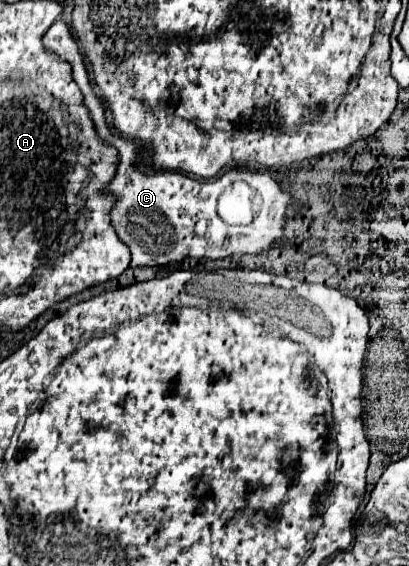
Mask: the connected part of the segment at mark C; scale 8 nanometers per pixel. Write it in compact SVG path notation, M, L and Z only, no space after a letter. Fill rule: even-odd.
M58 20L54 22L48 32L42 38L42 44L46 50L54 52L56 56L64 58L68 64L72 64L74 70L74 82L78 84L80 92L84 94L84 106L90 112L90 118L94 122L96 134L108 142L112 148L118 150L118 170L112 178L112 182L106 186L106 194L112 194L116 198L112 206L112 226L118 234L118 238L128 244L132 252L132 266L164 266L170 262L178 262L186 256L194 258L224 258L230 254L258 254L266 250L270 244L282 240L282 224L286 216L286 206L292 202L290 194L284 192L268 174L260 172L226 172L222 178L216 180L194 180L188 176L182 176L180 172L160 171L156 173L144 173L134 170L136 150L138 146L130 140L124 140L120 136L114 136L106 124L102 100L92 92L90 80L80 56L80 50L68 30L68 26ZM244 180L248 182L262 198L260 212L254 216L254 232L240 232L234 234L234 228L228 226L216 212L220 194L232 186L234 182Z

